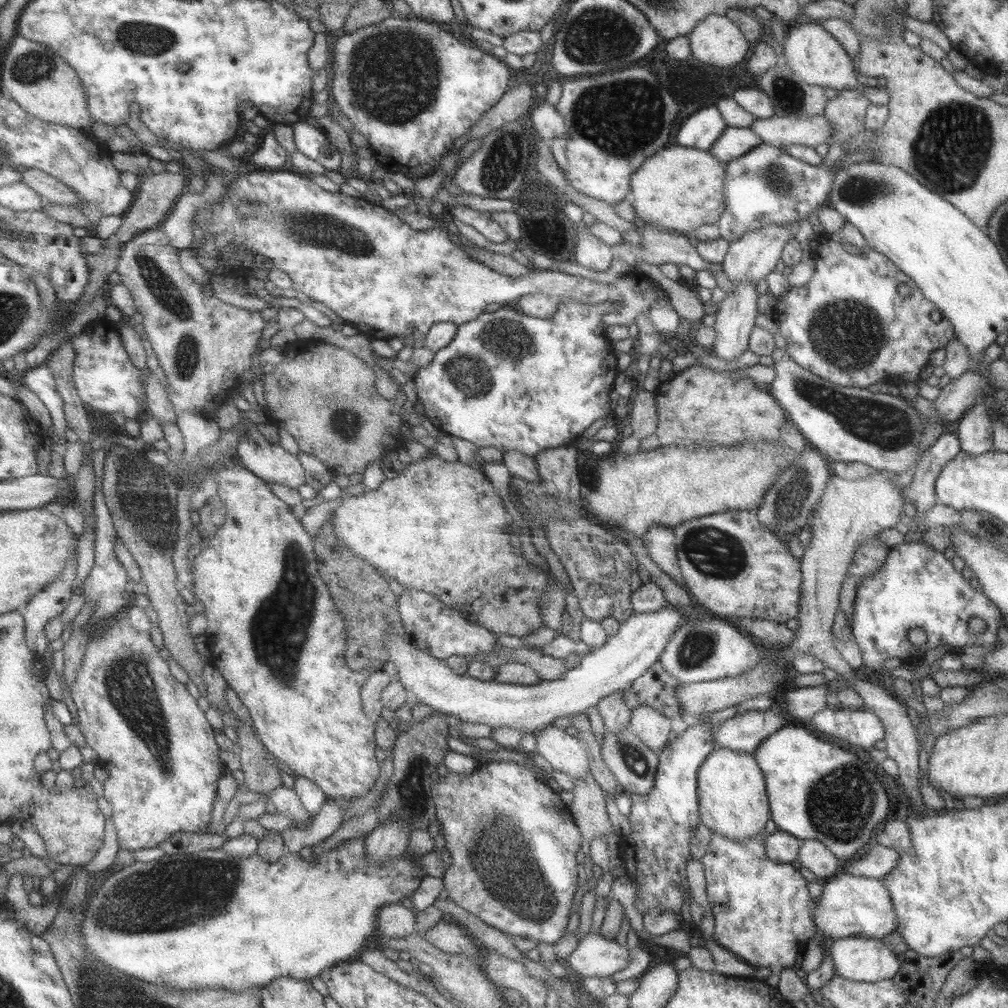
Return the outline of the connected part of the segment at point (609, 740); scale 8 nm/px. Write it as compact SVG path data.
M630 727L621 730L618 735L606 730L601 740L601 755L618 781L621 790L636 795L648 795L653 789L659 765L659 755L646 746Z

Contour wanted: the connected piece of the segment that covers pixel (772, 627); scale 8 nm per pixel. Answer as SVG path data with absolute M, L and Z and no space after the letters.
M734 617L730 619L740 631L750 636L756 636L764 644L787 645L794 638L794 631L788 629L785 623L754 617Z

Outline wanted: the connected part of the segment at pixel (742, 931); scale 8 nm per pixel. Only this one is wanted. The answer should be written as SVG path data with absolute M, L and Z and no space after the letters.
M765 831L742 840L728 840L717 832L712 834L709 849L699 862L704 866L706 893L716 920L715 942L757 968L771 968L774 976L766 977L764 981L778 988L782 971L785 968L795 968L798 955L808 944L808 940L816 935L815 903L809 892L808 882L794 866L772 862L767 858L764 850Z

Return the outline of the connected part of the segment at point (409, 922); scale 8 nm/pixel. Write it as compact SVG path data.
M401 902L388 905L380 912L379 932L390 936L390 938L396 938L396 940L414 936L419 929L418 924L418 914L414 914Z

